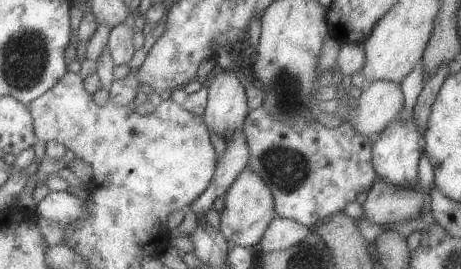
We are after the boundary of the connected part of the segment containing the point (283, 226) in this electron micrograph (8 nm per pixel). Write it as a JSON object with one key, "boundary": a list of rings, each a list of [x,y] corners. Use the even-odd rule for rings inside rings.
{"boundary":[[[276,215],[267,224],[256,248],[262,252],[284,250],[299,243],[310,230],[298,221]]]}

